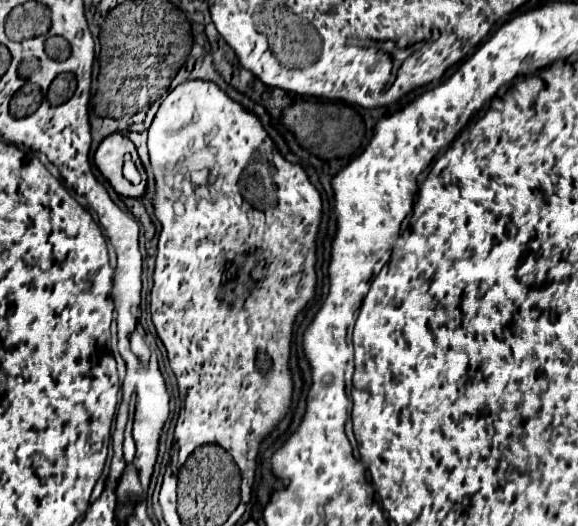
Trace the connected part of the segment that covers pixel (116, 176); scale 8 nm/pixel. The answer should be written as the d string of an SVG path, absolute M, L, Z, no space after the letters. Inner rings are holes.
M115 132L115 134L109 134L107 138L101 140L97 152L95 152L95 164L97 168L101 170L101 174L111 182L111 186L115 188L117 194L121 196L131 196L131 198L137 198L141 196L145 190L145 170L141 166L141 160L137 156L137 150L133 146L133 142L129 138L125 138L123 134ZM131 156L139 176L141 176L141 182L139 184L131 184L125 176L123 176L123 166L125 166L125 158Z

